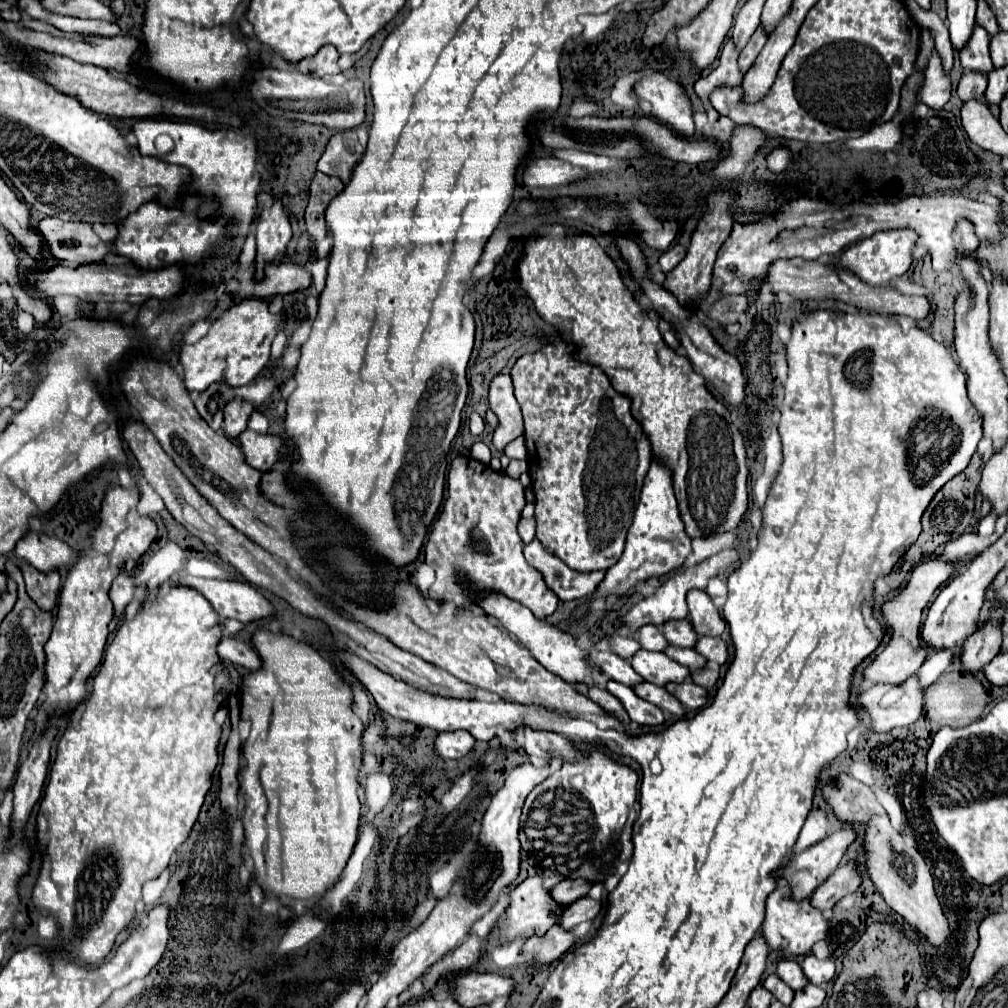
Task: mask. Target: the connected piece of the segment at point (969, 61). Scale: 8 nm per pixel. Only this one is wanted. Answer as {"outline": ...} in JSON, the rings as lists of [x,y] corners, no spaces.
{"outline":[[[975,26],[975,34],[971,34],[971,42],[967,42],[967,46],[961,50],[963,70],[981,72],[981,74],[989,74],[993,70],[989,40],[991,40],[989,34],[981,26]]]}

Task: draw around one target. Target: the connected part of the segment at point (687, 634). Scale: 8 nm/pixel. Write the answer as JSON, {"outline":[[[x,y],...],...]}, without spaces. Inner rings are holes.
{"outline":[[[687,618],[683,620],[669,620],[661,626],[661,632],[665,636],[665,640],[671,646],[679,646],[679,648],[691,648],[697,642],[697,634],[691,630],[691,624],[687,622]]]}

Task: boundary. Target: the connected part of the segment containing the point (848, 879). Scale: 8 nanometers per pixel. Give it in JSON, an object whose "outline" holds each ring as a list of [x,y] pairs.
{"outline":[[[847,862],[847,864],[841,864],[811,896],[809,896],[809,902],[813,908],[817,910],[823,910],[823,912],[829,912],[835,902],[843,896],[847,896],[849,892],[855,892],[861,884],[861,876],[857,872],[857,862]]]}

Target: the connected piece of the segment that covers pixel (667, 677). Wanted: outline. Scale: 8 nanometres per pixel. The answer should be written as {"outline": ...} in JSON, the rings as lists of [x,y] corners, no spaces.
{"outline":[[[639,650],[629,662],[643,680],[653,682],[657,686],[665,686],[667,682],[683,682],[691,674],[691,670],[685,670],[681,664],[667,658],[663,652]]]}

